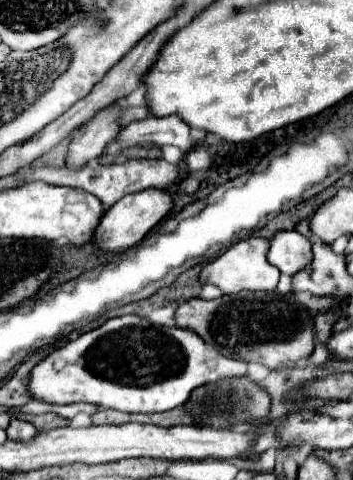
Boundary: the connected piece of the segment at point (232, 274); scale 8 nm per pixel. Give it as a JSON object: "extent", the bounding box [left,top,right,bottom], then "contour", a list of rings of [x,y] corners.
{"extent":[199,237,279,293],"contour":[[[251,237],[245,241],[239,241],[231,245],[221,257],[215,261],[207,263],[199,275],[201,281],[205,283],[215,283],[223,293],[239,293],[243,289],[249,291],[273,291],[279,281],[279,269],[273,267],[267,261],[267,251],[269,251],[269,239],[263,237]]]}

